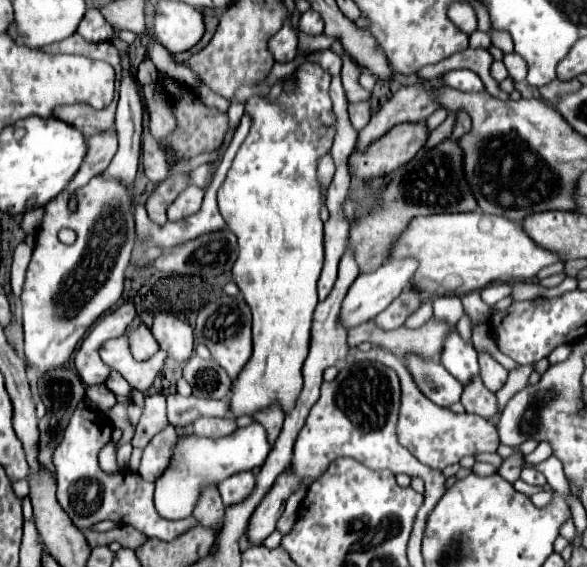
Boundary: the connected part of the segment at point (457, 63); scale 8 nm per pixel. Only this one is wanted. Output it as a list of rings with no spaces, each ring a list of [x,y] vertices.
[[[463,49],[451,57],[447,57],[445,61],[437,63],[437,65],[429,65],[427,69],[419,71],[421,79],[439,79],[443,73],[451,71],[451,69],[471,69],[475,71],[483,81],[485,81],[485,91],[493,97],[499,97],[501,100],[508,100],[509,94],[503,93],[497,85],[497,81],[489,75],[489,67],[493,63],[493,57],[489,55],[487,49]]]

